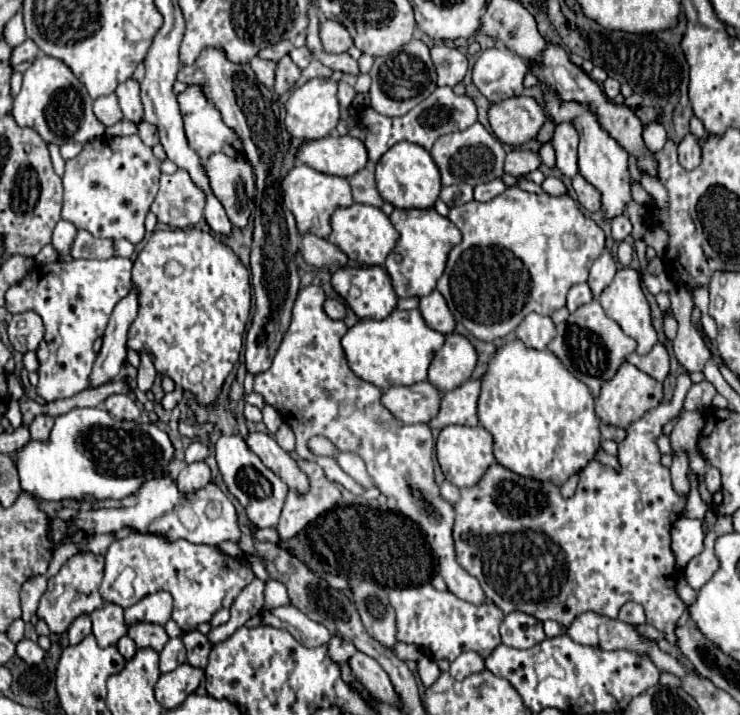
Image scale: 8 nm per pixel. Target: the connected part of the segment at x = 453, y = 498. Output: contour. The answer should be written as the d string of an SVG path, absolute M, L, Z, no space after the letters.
M450 482L440 484L440 494L442 494L450 504L456 504L458 498L460 498L460 490L458 490L454 484L450 484Z

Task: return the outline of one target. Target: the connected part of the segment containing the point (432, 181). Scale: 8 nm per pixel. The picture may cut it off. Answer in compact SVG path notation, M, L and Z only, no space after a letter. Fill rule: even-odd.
M398 142L380 158L380 162L376 164L376 186L380 196L400 210L434 208L442 190L438 166L432 160L430 152L412 142Z

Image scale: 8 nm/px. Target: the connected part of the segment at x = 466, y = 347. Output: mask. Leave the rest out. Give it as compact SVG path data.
M448 334L444 346L434 354L428 368L428 380L440 390L450 392L464 384L476 366L476 350L462 334Z

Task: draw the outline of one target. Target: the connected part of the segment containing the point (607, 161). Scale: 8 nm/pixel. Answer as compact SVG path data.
M546 94L546 114L554 118L556 124L564 120L572 120L576 124L576 130L580 134L580 146L578 146L578 170L590 182L598 192L602 194L602 208L604 208L604 218L612 222L618 214L624 214L628 204L632 202L630 194L630 172L628 172L628 152L620 148L620 144L610 138L596 122L594 114L576 102L564 102L558 94Z

